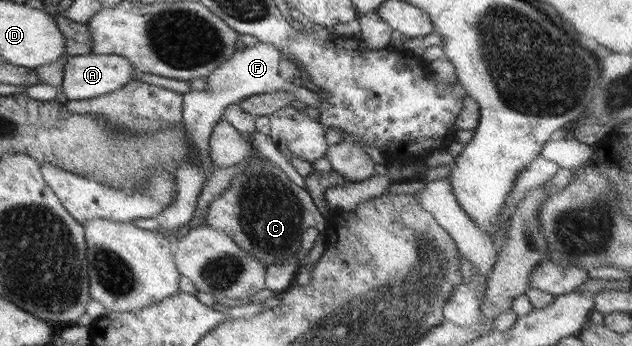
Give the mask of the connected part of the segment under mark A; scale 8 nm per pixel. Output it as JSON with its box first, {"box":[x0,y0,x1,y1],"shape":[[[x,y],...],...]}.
{"box":[60,52,139,100],"shape":[[[89,52],[76,56],[67,55],[66,59],[64,80],[60,89],[69,100],[88,100],[113,93],[133,81],[133,77],[139,74],[133,69],[129,59],[118,55],[97,55]]]}

